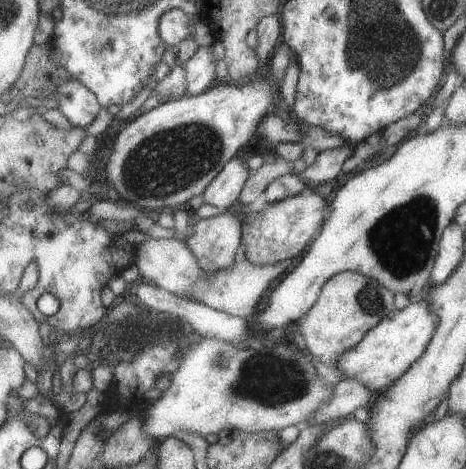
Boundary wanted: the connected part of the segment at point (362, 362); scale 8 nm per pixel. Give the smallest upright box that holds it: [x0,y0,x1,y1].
[335,299,438,392]

